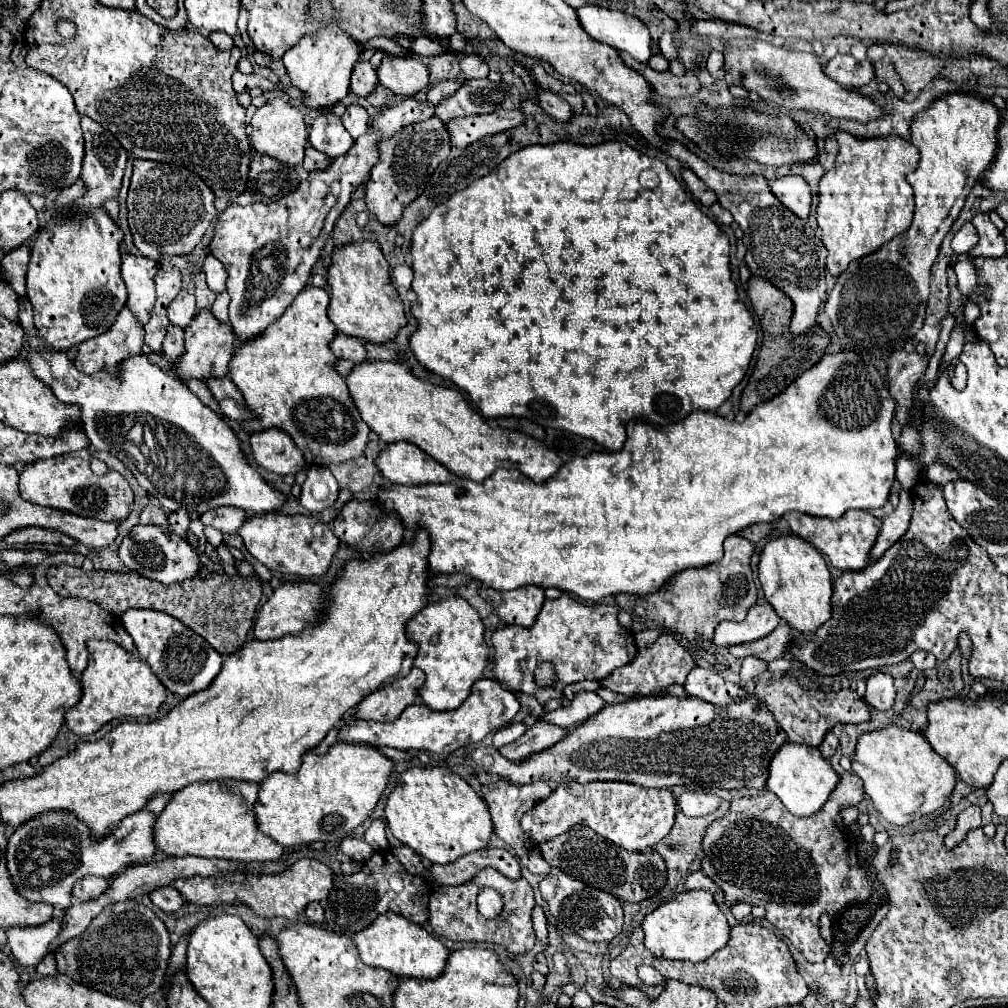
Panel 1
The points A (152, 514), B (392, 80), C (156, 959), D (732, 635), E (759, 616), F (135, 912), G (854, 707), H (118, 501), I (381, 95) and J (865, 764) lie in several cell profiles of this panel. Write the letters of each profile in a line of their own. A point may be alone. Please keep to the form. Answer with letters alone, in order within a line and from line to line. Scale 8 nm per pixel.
A
B
C F
D E
G
H
I
J

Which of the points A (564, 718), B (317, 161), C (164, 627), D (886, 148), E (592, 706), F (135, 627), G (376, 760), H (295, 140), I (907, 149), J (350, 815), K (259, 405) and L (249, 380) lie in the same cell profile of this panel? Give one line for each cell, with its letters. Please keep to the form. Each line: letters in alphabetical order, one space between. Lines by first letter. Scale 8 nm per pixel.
A E
B
C F
D I
G J
H
K L

